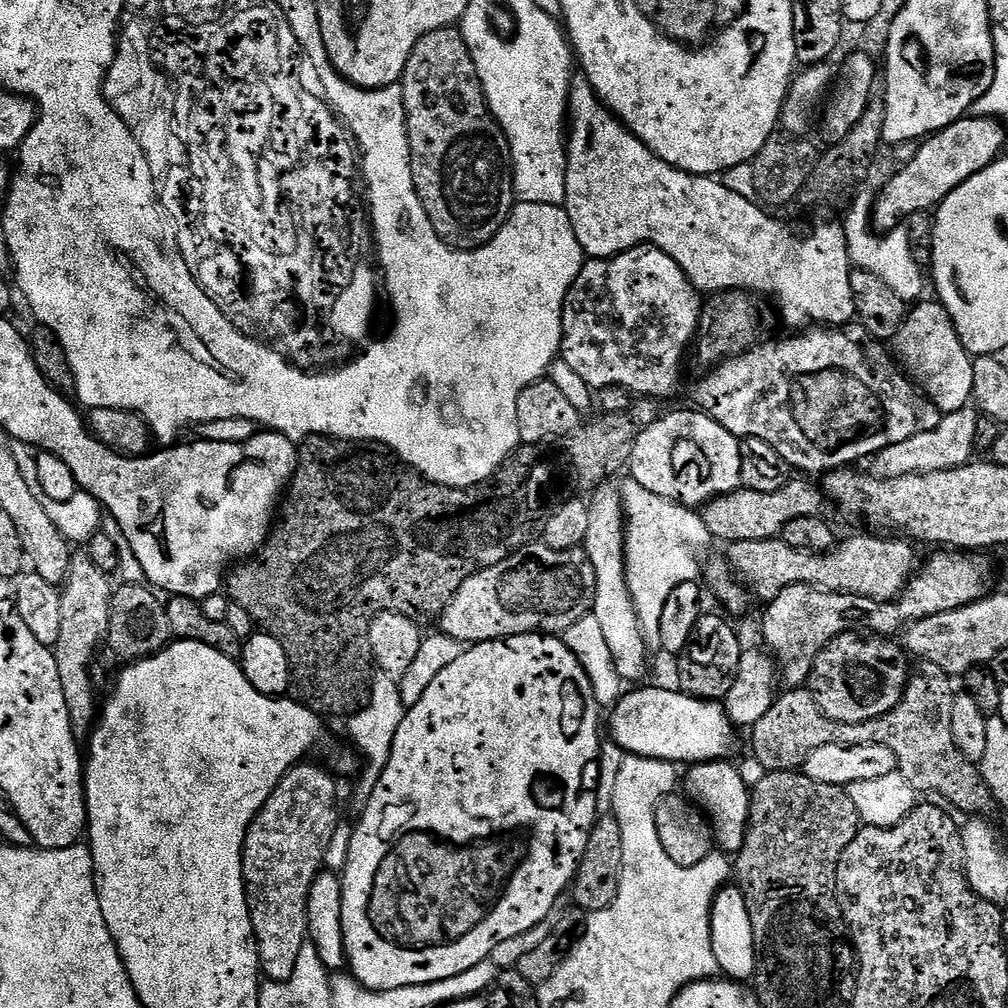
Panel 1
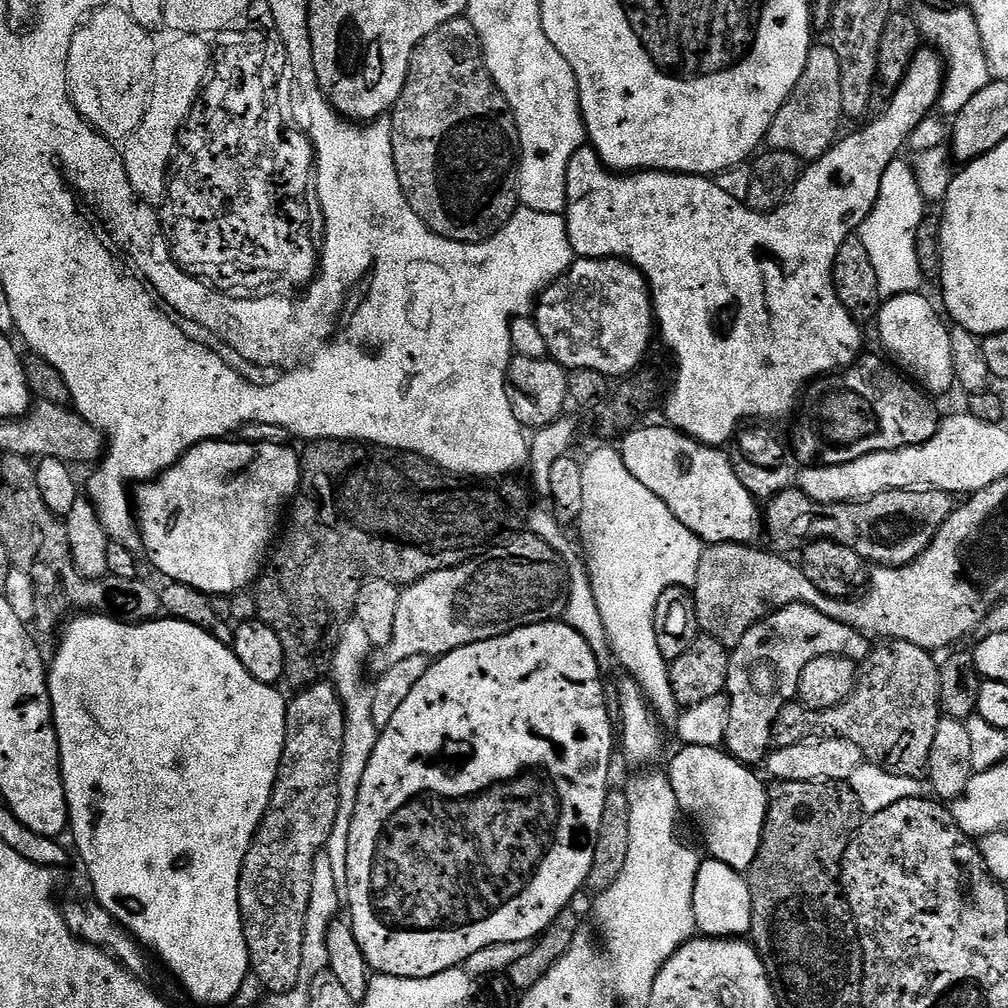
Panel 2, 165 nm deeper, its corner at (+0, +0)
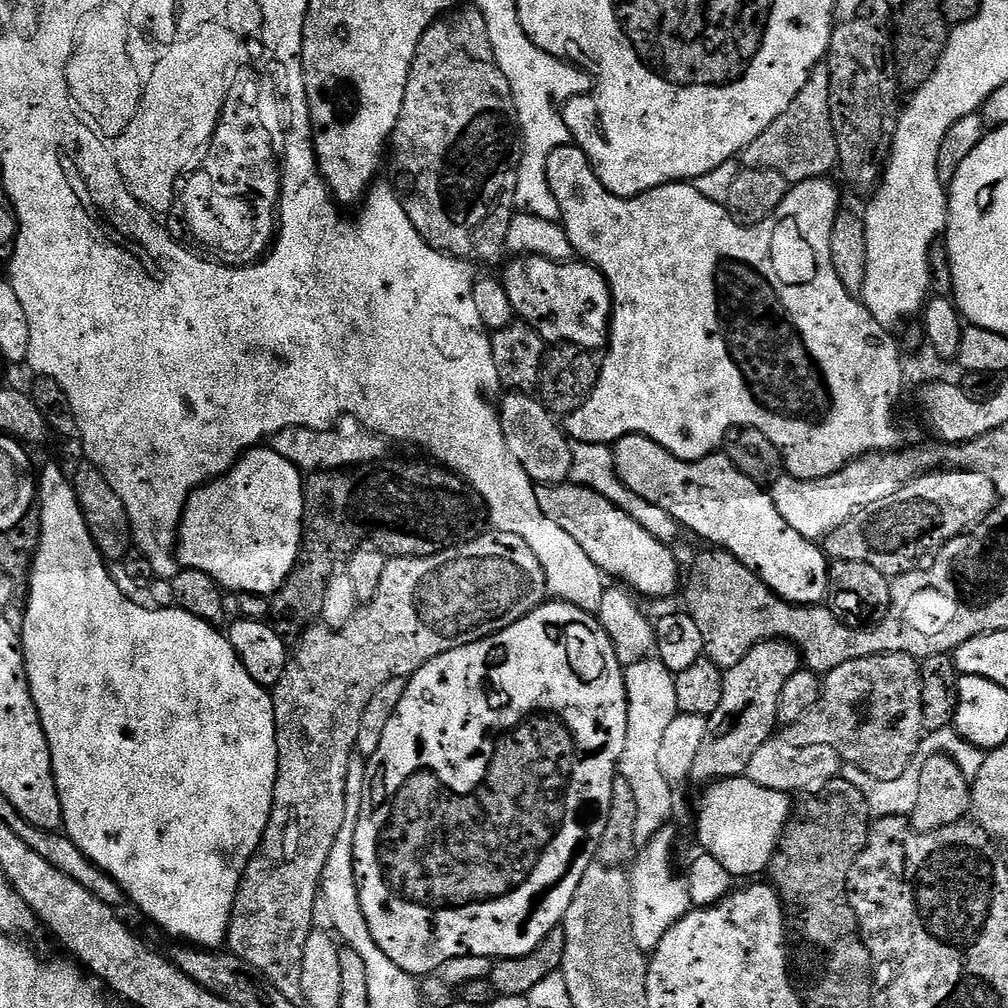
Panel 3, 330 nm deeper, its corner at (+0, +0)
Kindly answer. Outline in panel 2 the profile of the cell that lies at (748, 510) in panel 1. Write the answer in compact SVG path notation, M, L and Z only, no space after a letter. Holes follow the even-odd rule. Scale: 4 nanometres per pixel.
M793 486L767 501L762 524L766 536L776 544L782 543L784 536L799 542L833 540L850 546L869 565L900 568L914 562L932 545L938 530L946 518L950 518L954 507L952 500L953 493L939 492L936 488L903 488L846 504L815 504L799 487Z

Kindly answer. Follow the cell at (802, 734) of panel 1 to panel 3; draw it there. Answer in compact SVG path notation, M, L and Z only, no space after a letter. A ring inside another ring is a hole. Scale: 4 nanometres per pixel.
M891 652L842 662L842 666L830 670L823 677L820 697L814 702L814 706L810 706L804 716L798 718L798 722L787 725L783 731L782 738L790 742L790 746L830 746L838 750L845 765L866 770L866 774L879 780L898 778L912 765L913 758L920 751L920 741L926 735L917 657Z

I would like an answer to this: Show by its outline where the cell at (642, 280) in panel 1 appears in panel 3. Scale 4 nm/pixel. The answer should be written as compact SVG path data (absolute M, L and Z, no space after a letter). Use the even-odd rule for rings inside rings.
M523 254L517 255L512 258L508 264L508 269L505 270L504 276L502 275L502 283L506 294L510 298L510 306L513 313L523 323L529 324L541 338L544 339L549 345L555 346L557 344L573 344L579 348L587 348L589 350L597 350L596 348L603 349L608 343L608 330L612 327L612 291L608 285L608 279L600 273L600 269L594 267L593 264L587 262L561 262L558 260L547 260L544 256L525 256Z

